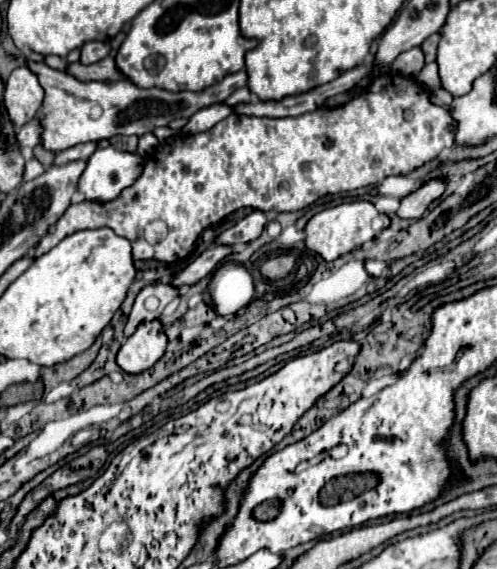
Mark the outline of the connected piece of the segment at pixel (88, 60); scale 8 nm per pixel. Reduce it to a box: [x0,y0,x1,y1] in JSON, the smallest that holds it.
[79,41,109,65]

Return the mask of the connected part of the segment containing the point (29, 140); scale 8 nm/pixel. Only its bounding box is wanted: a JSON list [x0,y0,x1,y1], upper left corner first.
[17,119,41,147]

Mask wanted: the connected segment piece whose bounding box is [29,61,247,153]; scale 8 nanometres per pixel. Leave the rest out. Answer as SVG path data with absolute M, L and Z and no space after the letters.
M29 61L29 69L37 73L41 87L45 89L43 107L39 117L43 117L43 141L41 145L47 151L63 151L77 143L111 139L113 135L143 135L151 133L157 127L165 127L169 121L179 117L191 117L199 109L225 101L235 89L247 85L247 71L239 71L227 75L217 85L207 87L201 93L181 91L171 93L165 89L143 89L135 83L121 79L121 81L79 81L65 71L57 71L47 67L45 63Z

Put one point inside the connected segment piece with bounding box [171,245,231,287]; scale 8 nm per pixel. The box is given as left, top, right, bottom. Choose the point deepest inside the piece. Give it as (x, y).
(208, 260)

